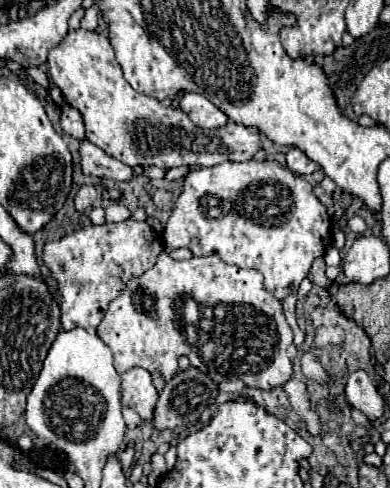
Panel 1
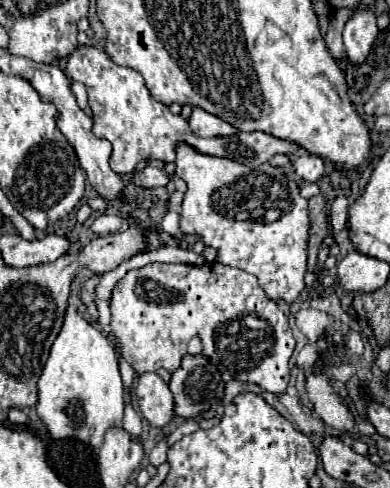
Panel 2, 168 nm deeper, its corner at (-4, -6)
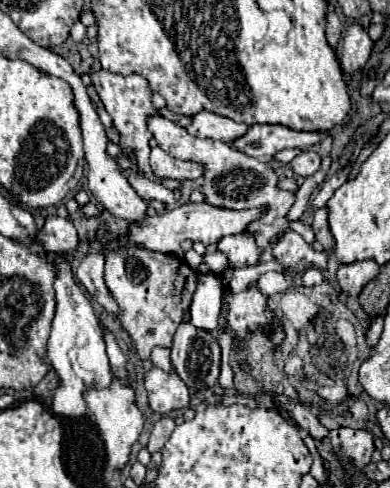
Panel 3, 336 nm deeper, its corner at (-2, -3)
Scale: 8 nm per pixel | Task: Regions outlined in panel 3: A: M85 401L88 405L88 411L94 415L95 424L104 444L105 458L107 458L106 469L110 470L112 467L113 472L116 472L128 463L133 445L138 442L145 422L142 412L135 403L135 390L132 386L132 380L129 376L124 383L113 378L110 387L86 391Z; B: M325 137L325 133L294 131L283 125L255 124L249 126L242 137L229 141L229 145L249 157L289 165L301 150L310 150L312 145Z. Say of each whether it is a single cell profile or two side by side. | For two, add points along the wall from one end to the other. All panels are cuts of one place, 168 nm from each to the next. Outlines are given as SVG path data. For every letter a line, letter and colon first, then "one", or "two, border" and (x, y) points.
A: one
B: two, border (300, 150), (292, 147), (283, 148), (272, 159)

